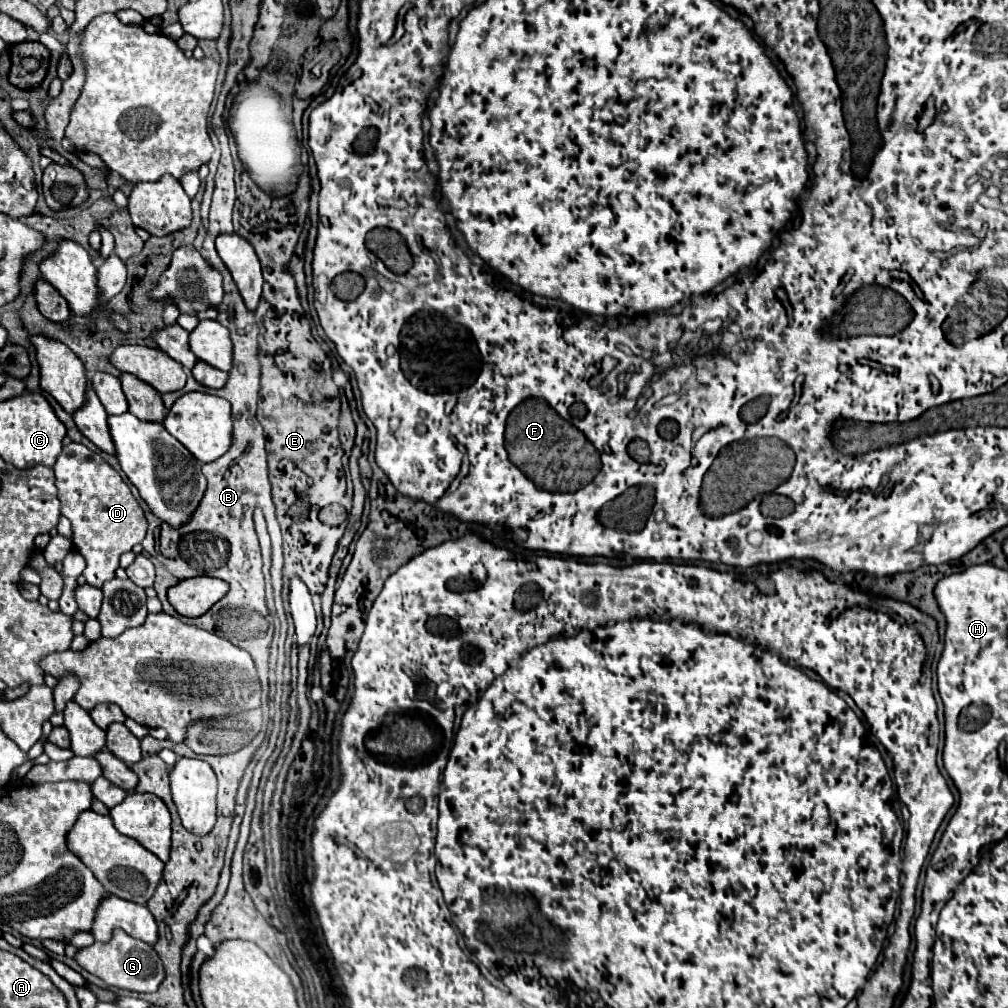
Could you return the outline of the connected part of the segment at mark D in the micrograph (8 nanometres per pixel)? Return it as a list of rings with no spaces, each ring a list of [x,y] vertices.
[[[73,441],[63,445],[53,469],[61,513],[71,521],[73,545],[87,561],[83,577],[89,585],[103,587],[107,579],[115,577],[119,557],[145,539],[145,513],[121,475],[109,463],[105,463],[99,453],[89,451],[85,445]]]

